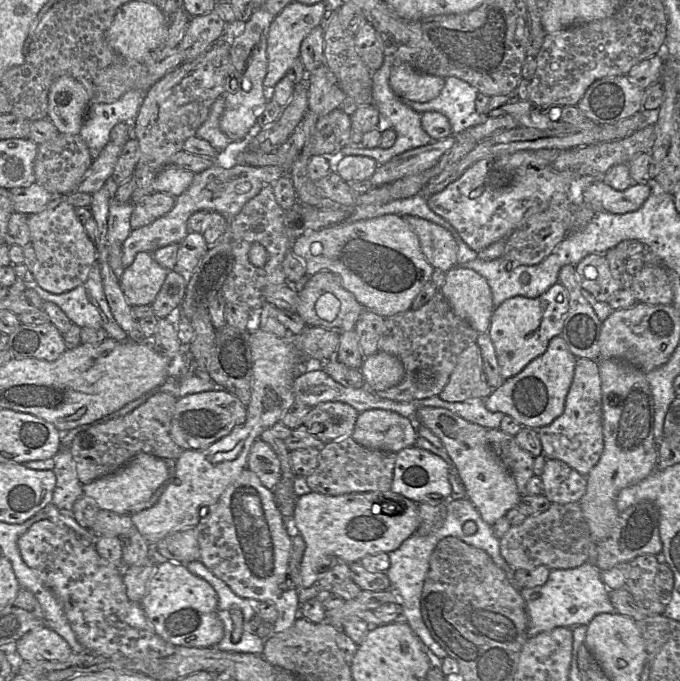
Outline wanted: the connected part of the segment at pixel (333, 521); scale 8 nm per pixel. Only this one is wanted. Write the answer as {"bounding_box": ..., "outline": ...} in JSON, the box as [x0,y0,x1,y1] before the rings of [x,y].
{"bounding_box":[291,492,420,589],"outline":[[[315,492],[302,495],[295,502],[291,518],[291,528],[299,533],[306,544],[300,565],[300,585],[305,589],[313,586],[322,569],[326,569],[326,560],[338,558],[346,564],[359,561],[366,555],[389,553],[399,548],[402,542],[413,535],[420,524],[418,504],[394,493],[384,492],[355,492],[337,496],[327,496]]]}

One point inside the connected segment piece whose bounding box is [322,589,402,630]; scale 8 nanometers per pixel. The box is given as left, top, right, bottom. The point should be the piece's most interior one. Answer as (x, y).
(376, 608)

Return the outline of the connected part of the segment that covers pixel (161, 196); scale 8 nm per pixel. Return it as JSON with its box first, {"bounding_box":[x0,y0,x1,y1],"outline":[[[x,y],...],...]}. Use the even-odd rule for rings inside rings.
{"bounding_box":[131,192,176,230],"outline":[[[153,192],[135,204],[131,214],[132,230],[151,224],[170,212],[176,203],[176,197],[163,192]]]}

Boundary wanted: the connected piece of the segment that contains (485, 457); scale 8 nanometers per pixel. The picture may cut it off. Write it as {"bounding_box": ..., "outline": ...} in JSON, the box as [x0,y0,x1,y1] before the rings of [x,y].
{"bounding_box":[416,407,522,526],"outline":[[[420,407],[416,416],[420,424],[430,429],[442,441],[443,448],[454,462],[465,487],[466,497],[486,523],[493,526],[509,510],[518,506],[522,495],[518,492],[514,477],[490,448],[486,439],[487,428],[440,407]]]}

